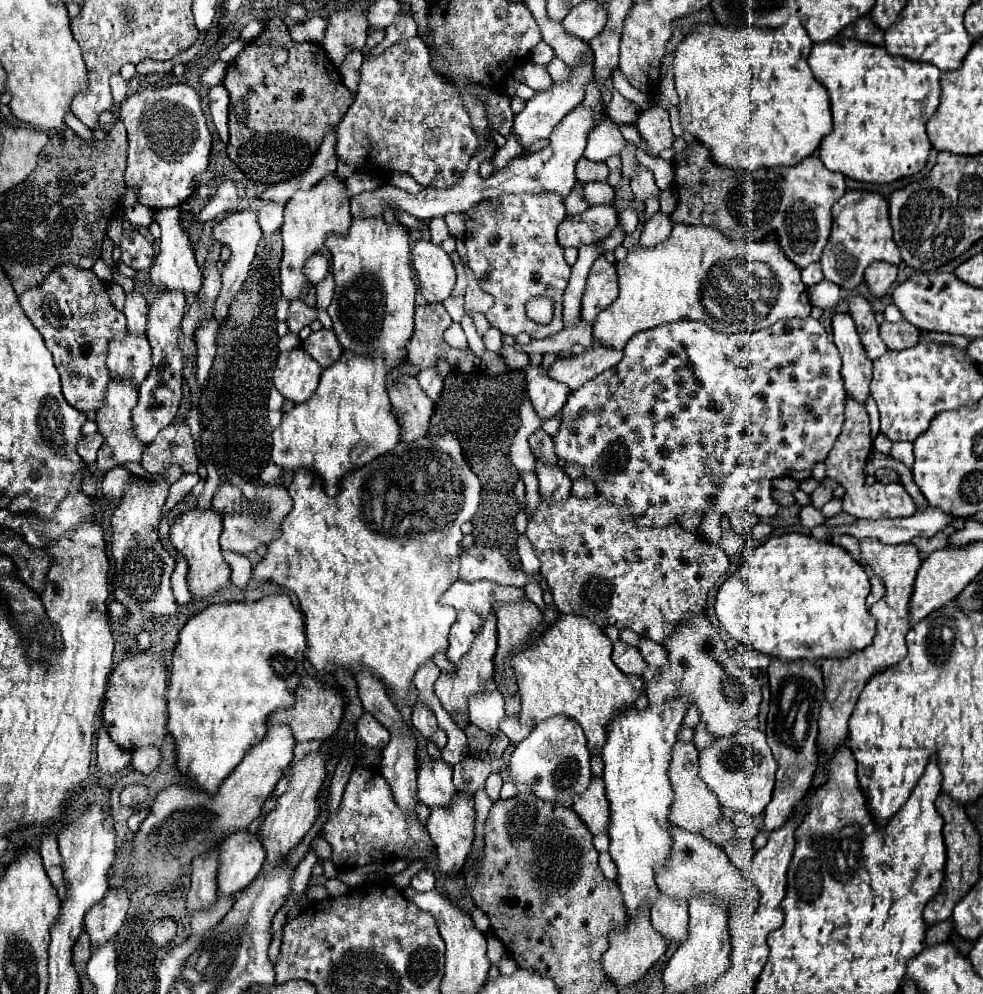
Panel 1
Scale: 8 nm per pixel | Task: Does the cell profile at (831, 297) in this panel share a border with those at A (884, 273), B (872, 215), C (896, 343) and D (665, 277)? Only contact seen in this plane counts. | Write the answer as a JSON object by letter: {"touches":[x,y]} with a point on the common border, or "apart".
{"A":"apart","B":{"touches":[832,281]},"C":"apart","D":{"touches":[809,297]}}

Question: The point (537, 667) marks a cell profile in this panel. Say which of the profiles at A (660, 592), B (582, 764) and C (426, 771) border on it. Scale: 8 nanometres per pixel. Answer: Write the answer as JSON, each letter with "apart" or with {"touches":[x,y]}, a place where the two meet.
{"A":{"touches":[585,617]},"B":{"touches":[575,721]},"C":"apart"}

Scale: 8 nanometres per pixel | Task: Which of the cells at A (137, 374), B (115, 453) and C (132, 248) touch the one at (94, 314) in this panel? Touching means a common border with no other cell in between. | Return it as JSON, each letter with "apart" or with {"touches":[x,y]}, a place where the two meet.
{"A":{"touches":[106,351]},"B":{"touches":[104,395]},"C":"apart"}

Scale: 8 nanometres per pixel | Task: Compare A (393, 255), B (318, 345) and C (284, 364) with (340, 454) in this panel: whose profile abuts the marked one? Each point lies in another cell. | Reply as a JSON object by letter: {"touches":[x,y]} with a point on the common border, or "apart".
{"A":{"touches":[368,354]},"B":{"touches":[335,360]},"C":{"touches":[314,391]}}

